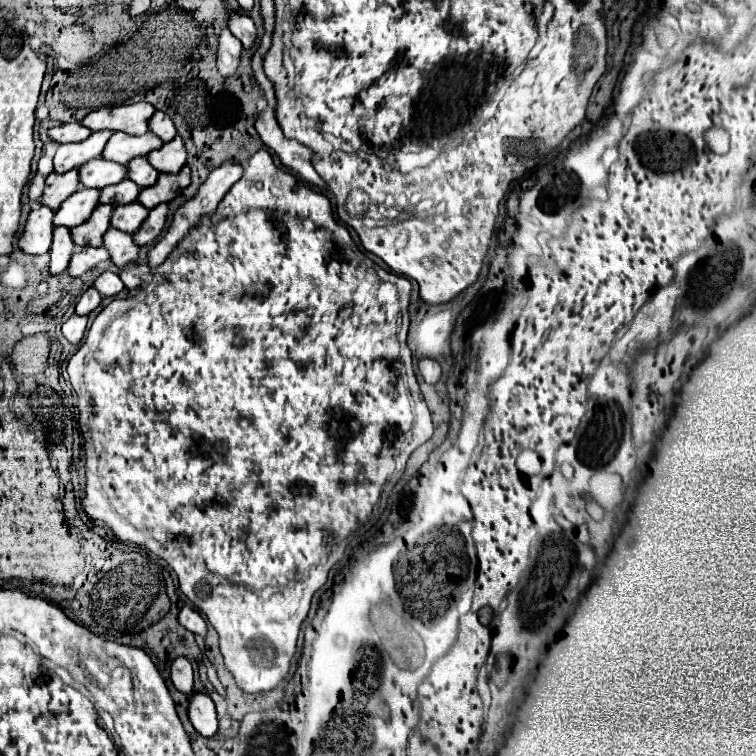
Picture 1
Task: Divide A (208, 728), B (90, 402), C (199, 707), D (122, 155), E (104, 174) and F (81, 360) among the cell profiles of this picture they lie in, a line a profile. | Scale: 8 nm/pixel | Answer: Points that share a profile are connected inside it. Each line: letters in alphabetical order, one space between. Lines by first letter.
A C
B F
D
E

